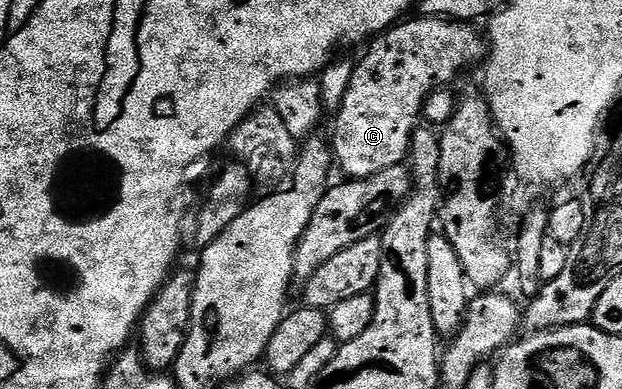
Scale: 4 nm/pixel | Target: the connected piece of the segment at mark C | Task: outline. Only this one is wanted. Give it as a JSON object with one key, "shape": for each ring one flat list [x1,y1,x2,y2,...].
{"shape":[[407,18,373,40,366,56,354,64,352,82,336,112,332,150,343,176,367,179,384,169,405,164,410,154,414,128,423,118,426,98,452,81,465,67,481,60,484,39,466,21]]}

